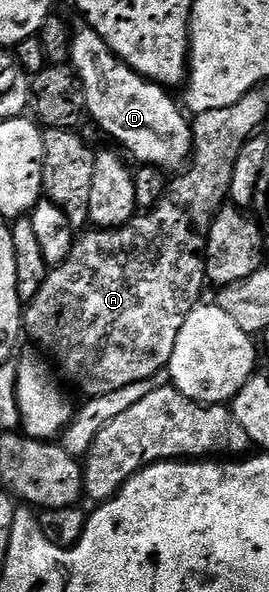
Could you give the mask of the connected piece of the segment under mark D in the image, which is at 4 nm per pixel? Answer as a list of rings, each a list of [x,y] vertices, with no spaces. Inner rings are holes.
[[[80,25],[76,31],[74,28],[69,42],[69,66],[79,79],[85,111],[88,116],[91,114],[92,121],[109,138],[116,139],[118,146],[132,160],[136,159],[136,164],[159,167],[166,173],[186,168],[191,157],[191,123],[176,96],[174,99],[171,96],[174,94],[162,83],[138,75],[130,65],[118,59],[92,27]]]

